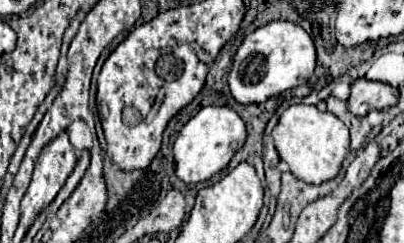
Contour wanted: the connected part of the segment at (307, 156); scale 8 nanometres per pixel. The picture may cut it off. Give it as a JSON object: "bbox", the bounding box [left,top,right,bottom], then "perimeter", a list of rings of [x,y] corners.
{"bbox":[273,106,349,184],"perimeter":[[[289,106],[273,128],[275,148],[279,158],[289,164],[293,176],[307,184],[323,184],[335,178],[349,152],[349,128],[331,112],[321,112],[317,106]]]}

